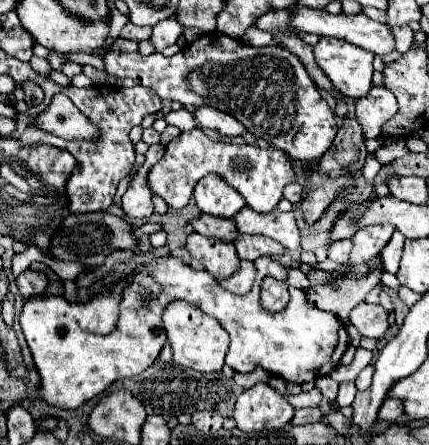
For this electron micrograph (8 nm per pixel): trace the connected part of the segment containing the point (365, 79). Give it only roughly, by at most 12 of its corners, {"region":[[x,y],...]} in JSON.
{"region":[[320,38],[318,66],[342,96],[372,88],[372,52]]}

